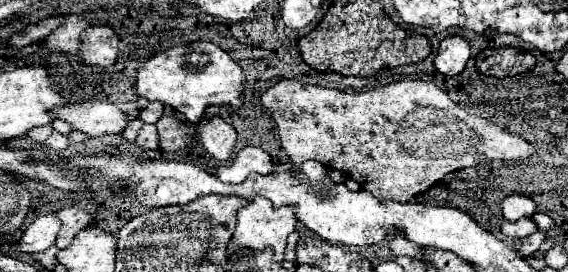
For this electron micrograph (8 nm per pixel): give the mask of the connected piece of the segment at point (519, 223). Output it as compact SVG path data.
M500 218L500 232L508 238L526 238L532 232L536 232L536 224L532 218L520 218L516 222L508 222L506 218Z

